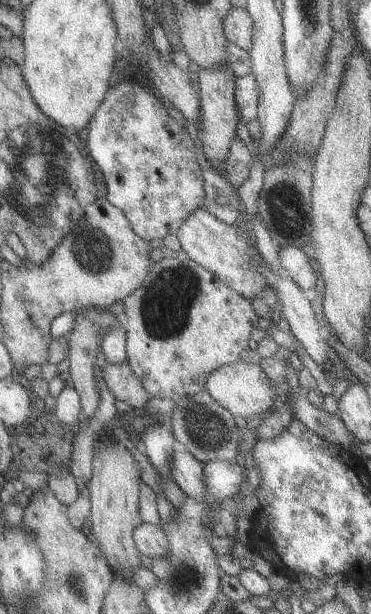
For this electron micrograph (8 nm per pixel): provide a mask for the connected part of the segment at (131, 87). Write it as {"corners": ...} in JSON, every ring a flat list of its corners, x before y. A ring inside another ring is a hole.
{"corners":[[125,81,125,83,119,83,111,89,111,95,107,95,107,101,103,102,103,105,99,108,98,114,95,115,94,121,90,123,88,129,87,141,90,154,94,158,94,161,100,167,102,173,105,175,106,183,108,186,108,198,111,203,114,203,117,207,120,207,123,211,126,211,127,217,131,220,134,230,142,235,145,239,153,241,153,239,164,239,168,235,177,234,183,227,183,224,191,217,194,211,206,208,207,192,206,192,206,174,204,167,200,162,200,153,197,151,197,143,195,139,191,137,189,129,184,125,181,125,173,115,171,111,163,104,162,97,156,92,156,90,147,85,139,85,139,83,133,83,133,81]]}

